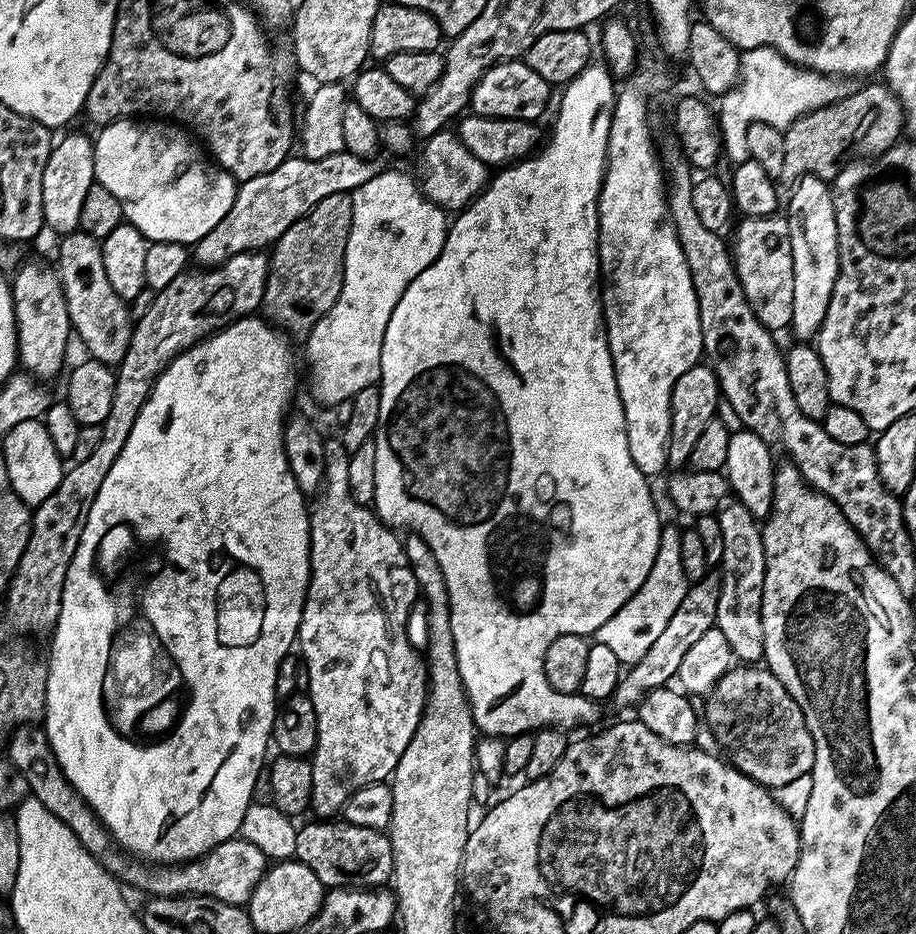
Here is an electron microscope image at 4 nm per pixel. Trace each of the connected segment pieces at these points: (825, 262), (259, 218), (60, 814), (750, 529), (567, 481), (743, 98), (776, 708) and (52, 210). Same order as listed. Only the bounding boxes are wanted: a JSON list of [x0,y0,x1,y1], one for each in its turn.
[[786,176,840,342],[194,151,378,270],[6,726,270,905],[714,502,766,662],[372,62,662,738],[718,48,850,165],[702,666,814,790],[42,132,95,234]]

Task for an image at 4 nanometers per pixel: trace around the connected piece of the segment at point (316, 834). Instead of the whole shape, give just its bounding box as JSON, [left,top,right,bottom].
[295,818,392,888]

